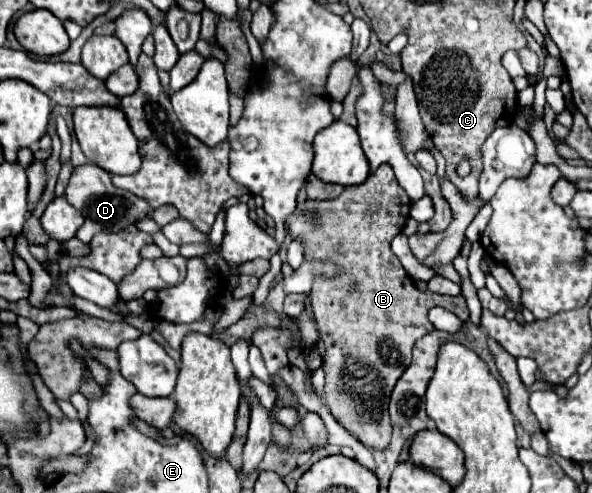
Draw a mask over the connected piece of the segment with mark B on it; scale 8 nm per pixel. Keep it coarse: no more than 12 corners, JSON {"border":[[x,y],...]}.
{"border":[[388,164],[284,220],[334,260],[312,312],[324,396],[364,446],[390,446],[388,398],[464,296],[420,292],[392,254],[410,198]]}

